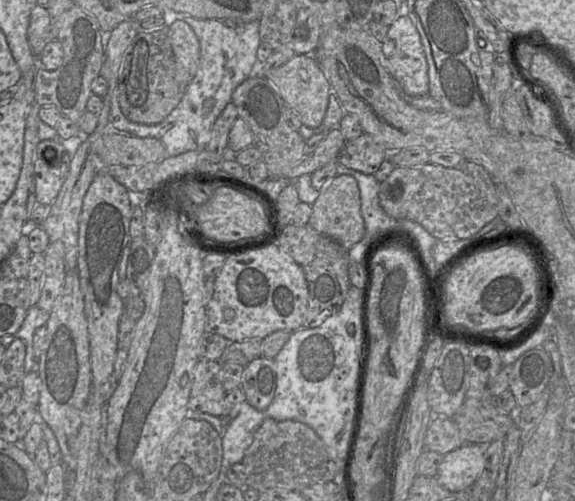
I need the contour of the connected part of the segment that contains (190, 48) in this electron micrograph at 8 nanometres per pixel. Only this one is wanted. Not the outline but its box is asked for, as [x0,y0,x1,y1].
[167,20,200,90]

